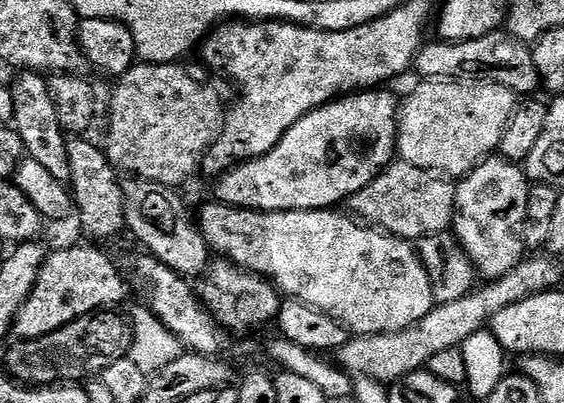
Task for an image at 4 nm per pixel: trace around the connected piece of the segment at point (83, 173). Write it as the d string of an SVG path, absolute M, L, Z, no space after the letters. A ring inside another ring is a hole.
M81 136L74 137L67 148L71 166L68 185L75 203L75 214L81 217L81 226L91 237L113 238L120 230L126 229L122 179L109 162L106 151L100 145L97 147L95 143L85 141L89 140Z

